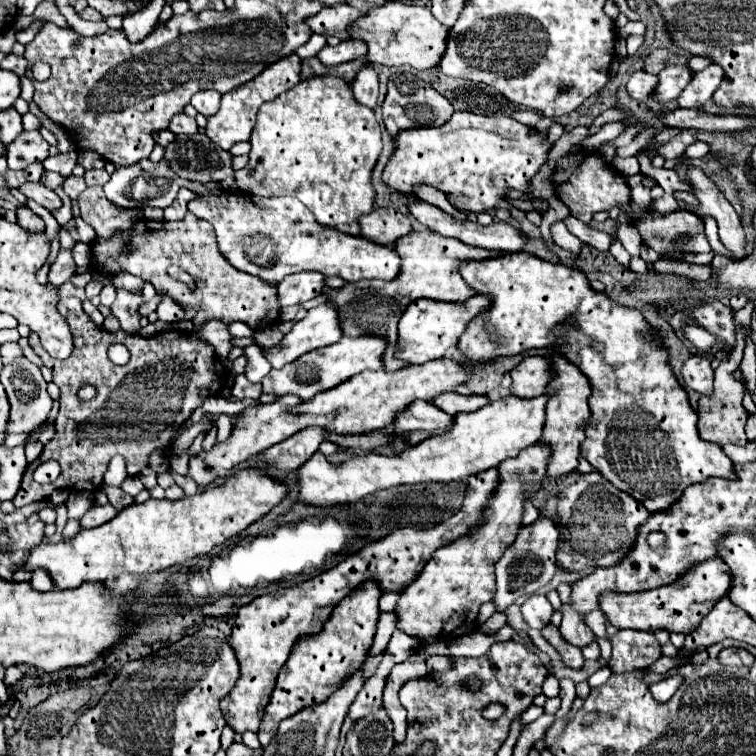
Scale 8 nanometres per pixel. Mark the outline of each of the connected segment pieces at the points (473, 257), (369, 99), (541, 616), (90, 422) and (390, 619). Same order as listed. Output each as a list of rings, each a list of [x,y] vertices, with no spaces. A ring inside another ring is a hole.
[[[429,229],[412,230],[401,241],[397,241],[395,251],[401,255],[403,267],[401,275],[395,281],[361,281],[345,285],[341,289],[323,289],[329,295],[329,303],[337,305],[343,333],[349,337],[371,335],[375,331],[397,331],[397,323],[405,307],[419,299],[437,299],[437,301],[465,301],[477,291],[473,291],[459,273],[459,263],[463,261],[483,261],[499,257],[501,251],[489,251],[465,245],[453,237],[443,237]]]
[[[373,67],[361,69],[351,89],[353,89],[353,97],[357,103],[367,105],[369,109],[375,109],[377,95],[379,95],[379,81],[377,81],[377,73]]]
[[[531,595],[523,603],[521,611],[523,611],[523,617],[531,629],[543,629],[553,617],[553,607],[545,595]]]
[[[65,297],[59,301],[59,307],[57,311],[61,311],[71,327],[71,333],[73,333],[73,341],[75,341],[75,349],[71,353],[69,359],[65,361],[57,361],[53,357],[49,357],[49,353],[45,353],[45,349],[41,347],[39,343],[39,337],[35,333],[29,335],[29,345],[33,347],[33,351],[43,359],[45,367],[51,369],[53,373],[53,383],[61,389],[61,411],[57,415],[57,433],[55,437],[45,445],[43,449],[43,455],[39,461],[47,461],[47,459],[55,459],[57,463],[61,463],[61,475],[59,475],[59,481],[51,483],[49,485],[49,491],[43,489],[41,483],[35,483],[33,481],[33,469],[29,465],[29,469],[25,471],[25,477],[23,477],[23,483],[21,483],[21,491],[17,491],[13,503],[17,507],[23,507],[23,505],[29,505],[33,501],[43,501],[47,499],[55,489],[69,489],[69,491],[97,491],[103,483],[103,475],[109,467],[109,461],[113,455],[121,455],[127,463],[127,473],[129,475],[139,475],[145,467],[147,467],[147,459],[149,455],[159,449],[161,455],[167,457],[167,451],[169,451],[169,445],[171,445],[171,439],[175,435],[175,431],[179,427],[183,427],[191,413],[201,407],[205,403],[207,397],[215,397],[221,393],[223,385],[225,385],[225,367],[223,363],[217,359],[213,347],[207,343],[207,341],[201,341],[201,339],[195,339],[191,337],[187,331],[163,331],[163,333],[157,333],[153,337],[141,337],[141,335],[131,335],[131,333],[125,333],[123,329],[111,333],[111,331],[105,331],[103,327],[95,325],[87,313],[83,311],[81,307],[81,299],[77,297]],[[111,343],[127,343],[127,349],[131,351],[131,361],[123,367],[119,365],[113,365],[107,357],[107,347]],[[83,385],[93,385],[97,389],[95,397],[91,401],[83,401],[79,399],[77,391],[83,387]]]
[[[381,613],[379,627],[377,627],[377,633],[375,633],[375,641],[373,641],[373,647],[369,651],[371,657],[375,657],[375,655],[379,655],[379,653],[385,651],[391,635],[395,631],[395,623],[397,623],[397,619],[393,617],[393,613]]]

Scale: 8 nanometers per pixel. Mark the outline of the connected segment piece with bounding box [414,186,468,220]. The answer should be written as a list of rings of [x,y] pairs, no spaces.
[[[431,186],[414,187],[415,194],[422,200],[431,203],[443,211],[453,215],[456,219],[465,220],[468,218],[468,212],[461,211],[453,207],[446,198],[444,192]]]

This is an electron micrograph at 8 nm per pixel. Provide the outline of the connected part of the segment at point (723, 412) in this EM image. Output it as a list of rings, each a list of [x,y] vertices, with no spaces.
[[[749,301],[741,311],[733,311],[733,321],[735,321],[735,335],[737,335],[737,343],[729,349],[727,357],[719,363],[719,367],[715,369],[715,393],[713,397],[701,397],[699,399],[699,435],[703,441],[711,441],[717,445],[745,445],[747,443],[747,435],[745,435],[745,423],[749,413],[743,407],[743,395],[745,395],[745,387],[743,383],[735,377],[735,369],[741,363],[743,357],[743,349],[745,349],[745,335],[751,329],[751,313],[753,313],[753,301]]]

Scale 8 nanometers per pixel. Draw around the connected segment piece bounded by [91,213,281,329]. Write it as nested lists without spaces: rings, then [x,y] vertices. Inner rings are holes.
[[[187,213],[183,221],[177,223],[165,223],[165,221],[139,221],[137,229],[133,231],[133,237],[129,243],[123,243],[119,237],[113,237],[113,241],[101,241],[95,239],[91,245],[91,265],[99,271],[129,271],[143,281],[153,283],[157,291],[163,291],[163,297],[171,297],[183,307],[201,305],[201,311],[195,315],[193,323],[201,325],[205,319],[221,319],[225,323],[243,321],[251,329],[263,329],[277,325],[281,319],[281,305],[277,301],[277,285],[267,283],[259,277],[253,277],[249,273],[237,271],[225,257],[221,257],[215,237],[213,237],[213,225],[201,221],[193,213]],[[169,265],[181,265],[187,273],[193,275],[197,289],[191,291],[189,287],[173,287],[175,281],[169,277],[167,267]]]

